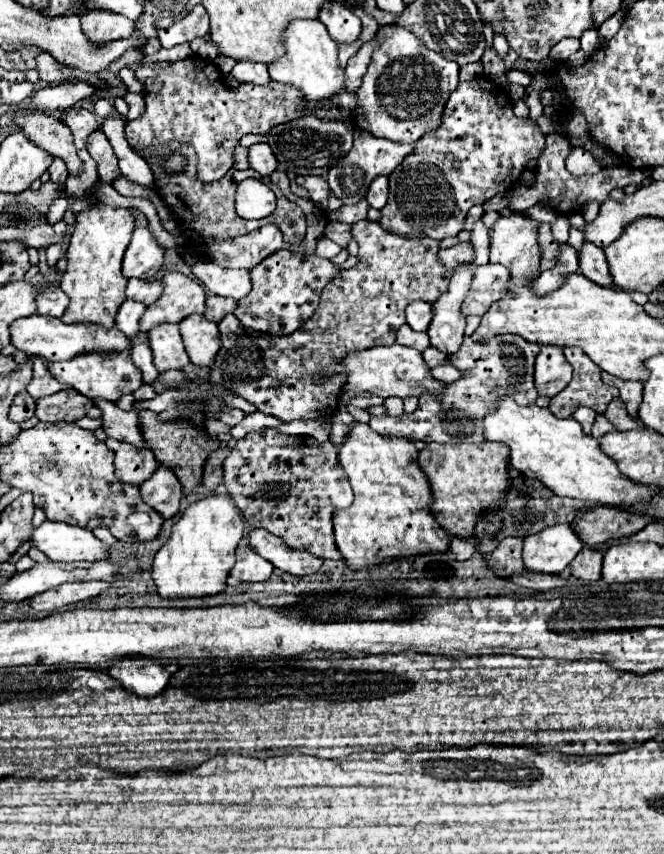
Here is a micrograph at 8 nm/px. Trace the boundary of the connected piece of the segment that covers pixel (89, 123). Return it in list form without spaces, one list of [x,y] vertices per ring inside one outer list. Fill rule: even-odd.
[[[68,109],[66,113],[62,113],[62,123],[66,127],[70,127],[72,135],[74,135],[74,145],[78,151],[86,151],[86,139],[92,131],[98,129],[98,119],[94,113],[86,111],[86,109]]]

